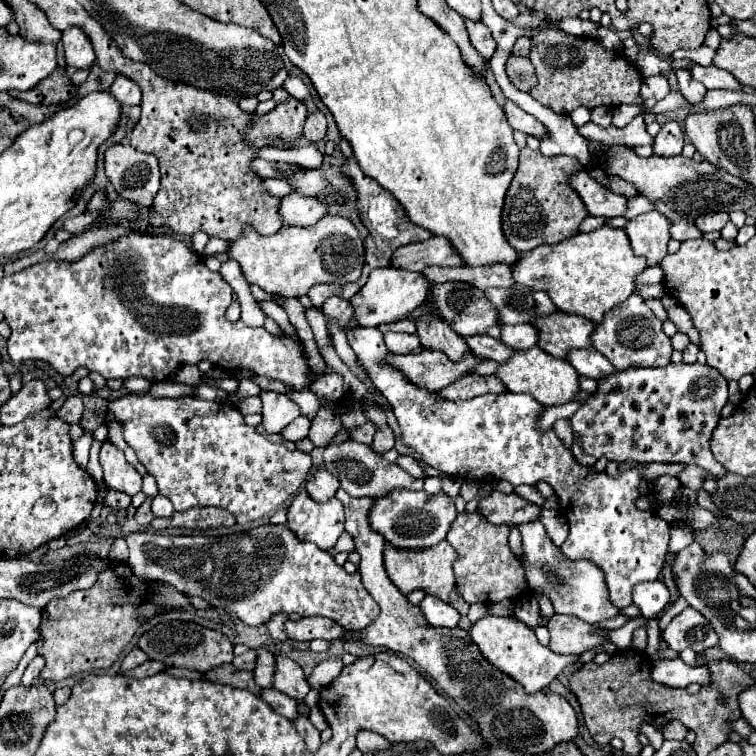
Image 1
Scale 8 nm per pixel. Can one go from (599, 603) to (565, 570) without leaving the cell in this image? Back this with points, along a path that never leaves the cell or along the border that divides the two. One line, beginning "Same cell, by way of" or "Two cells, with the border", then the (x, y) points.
Same cell, by way of (579, 583)

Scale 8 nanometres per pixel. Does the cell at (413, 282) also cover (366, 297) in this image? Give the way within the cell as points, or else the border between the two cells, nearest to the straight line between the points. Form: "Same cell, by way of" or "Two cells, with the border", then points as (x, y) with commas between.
Same cell, by way of (391, 298)

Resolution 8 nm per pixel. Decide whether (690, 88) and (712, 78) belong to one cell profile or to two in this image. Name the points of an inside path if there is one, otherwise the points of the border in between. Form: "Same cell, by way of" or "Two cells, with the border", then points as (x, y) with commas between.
Two cells, with the border (689, 69), (691, 76), (696, 81), (700, 81), (707, 90)

